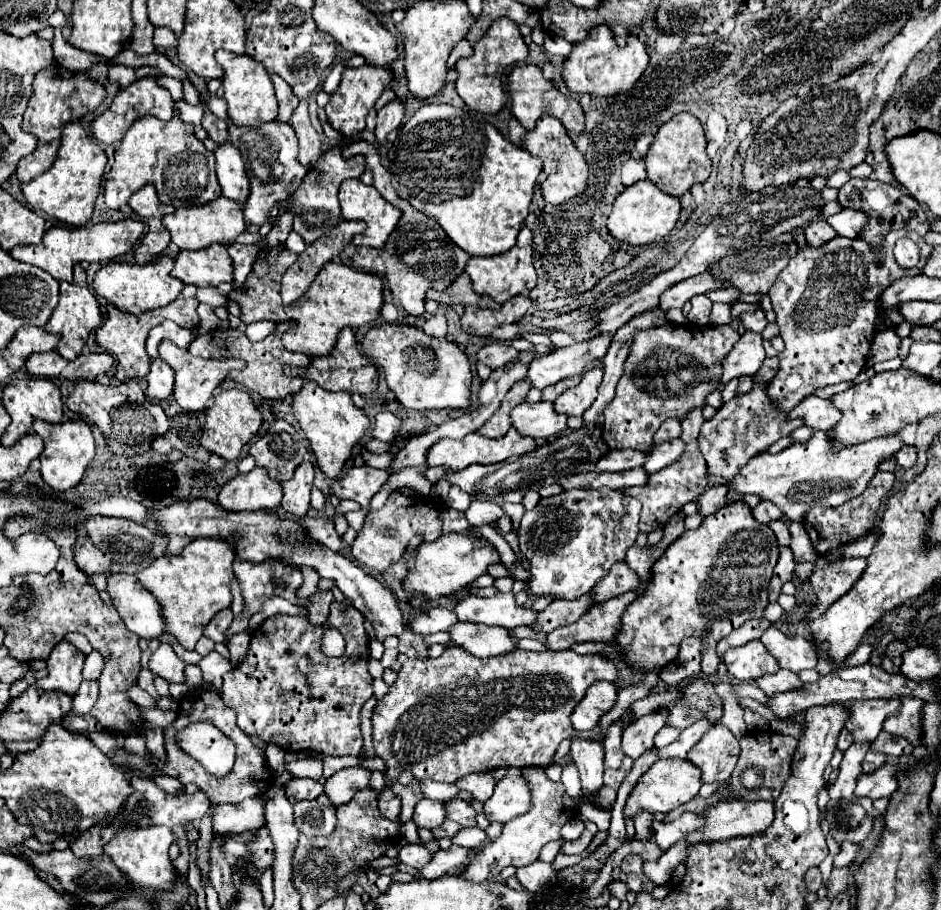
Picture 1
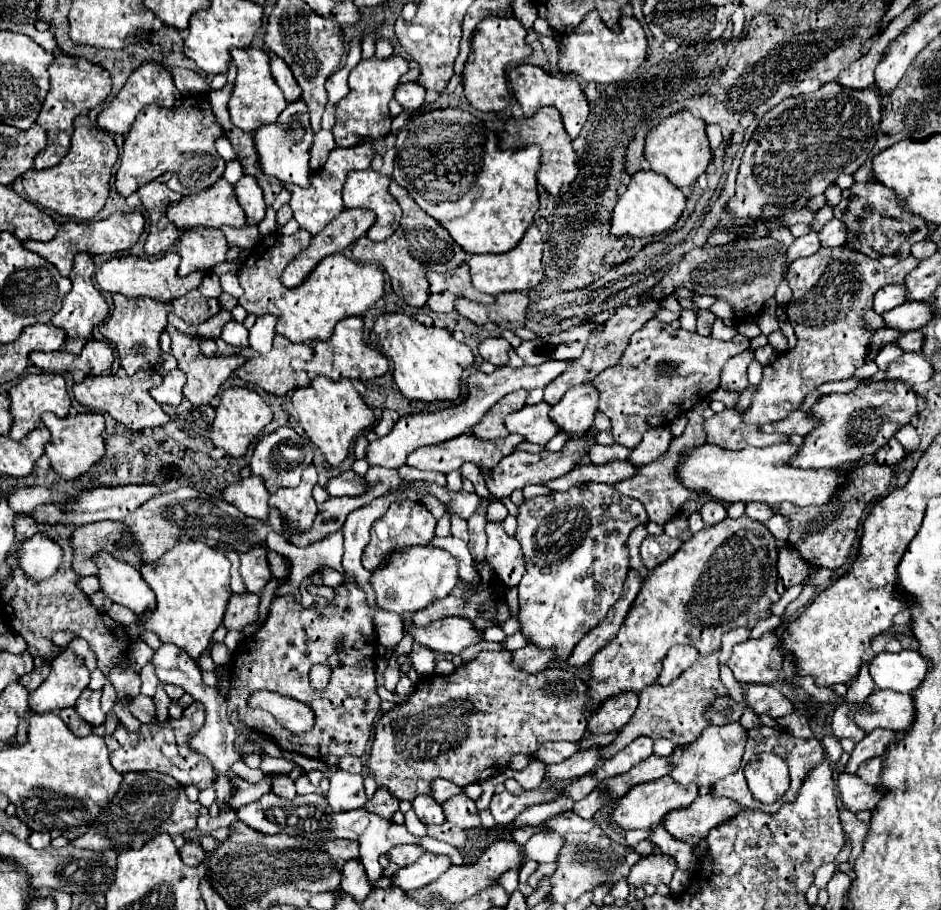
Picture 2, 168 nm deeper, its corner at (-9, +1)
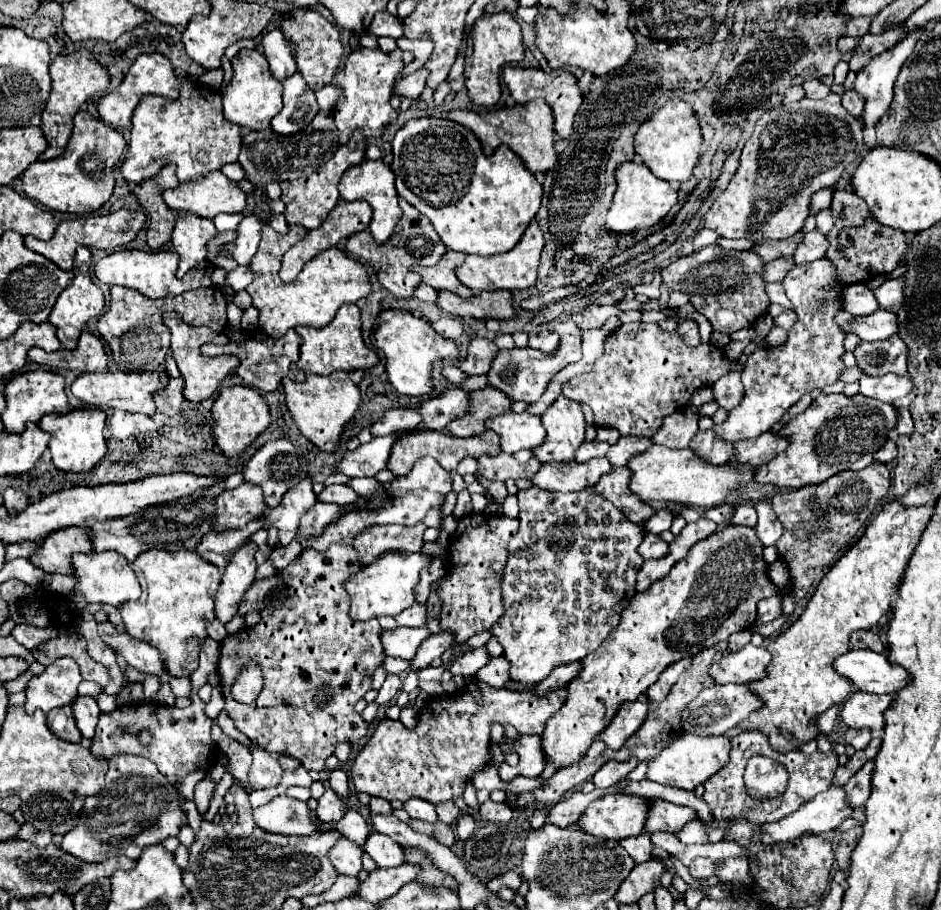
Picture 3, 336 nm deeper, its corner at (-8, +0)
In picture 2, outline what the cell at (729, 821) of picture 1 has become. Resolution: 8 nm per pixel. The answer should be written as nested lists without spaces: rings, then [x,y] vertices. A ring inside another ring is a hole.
[[[712,794],[698,796],[688,808],[672,810],[664,816],[662,826],[678,840],[696,846],[702,838],[708,836],[710,828],[716,824],[724,824],[724,820],[730,820],[736,816],[736,812],[742,812],[744,808],[728,798],[716,798]]]

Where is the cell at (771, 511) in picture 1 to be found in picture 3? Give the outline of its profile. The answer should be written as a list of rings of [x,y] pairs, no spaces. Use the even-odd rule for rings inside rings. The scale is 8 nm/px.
[[[739,503],[735,509],[735,515],[731,519],[733,525],[747,525],[747,527],[755,527],[757,521],[757,513],[753,503]]]

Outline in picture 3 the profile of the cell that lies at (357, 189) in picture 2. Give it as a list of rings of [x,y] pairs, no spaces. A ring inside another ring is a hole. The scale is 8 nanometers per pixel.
[[[365,159],[361,165],[347,169],[341,177],[339,193],[341,193],[341,199],[345,199],[345,201],[365,199],[371,205],[373,221],[369,223],[369,231],[377,243],[383,243],[383,241],[387,241],[387,237],[391,237],[403,211],[399,207],[399,195],[395,193],[395,175],[391,173],[391,169],[381,159],[377,159],[377,161]]]

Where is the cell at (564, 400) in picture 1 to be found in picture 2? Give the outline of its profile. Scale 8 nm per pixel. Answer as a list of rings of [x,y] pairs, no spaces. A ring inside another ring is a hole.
[[[590,384],[570,388],[550,410],[550,420],[566,432],[568,438],[578,438],[588,432],[596,414],[596,390]]]

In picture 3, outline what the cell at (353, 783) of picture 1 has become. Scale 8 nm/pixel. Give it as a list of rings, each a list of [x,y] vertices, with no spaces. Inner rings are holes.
[[[331,787],[319,797],[319,807],[317,807],[317,817],[321,821],[339,821],[345,811],[349,809],[349,799],[339,797]]]

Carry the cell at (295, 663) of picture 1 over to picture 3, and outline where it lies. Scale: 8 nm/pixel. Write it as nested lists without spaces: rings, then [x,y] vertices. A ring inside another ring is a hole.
[[[331,545],[331,549],[325,549],[323,553],[317,549],[305,549],[291,565],[287,565],[287,569],[279,571],[279,577],[287,583],[283,605],[279,609],[261,611],[259,625],[243,627],[221,643],[221,661],[217,671],[225,697],[225,711],[233,719],[235,727],[265,751],[295,757],[307,771],[323,771],[325,759],[335,753],[339,743],[359,745],[369,729],[363,717],[355,711],[355,703],[371,689],[371,673],[383,663],[383,645],[377,619],[351,621],[349,617],[351,597],[347,597],[347,589],[343,589],[343,585],[347,577],[359,573],[359,569],[363,569],[363,563],[353,547]],[[249,663],[257,663],[261,667],[263,691],[251,705],[243,705],[233,699],[231,689],[241,669]]]

